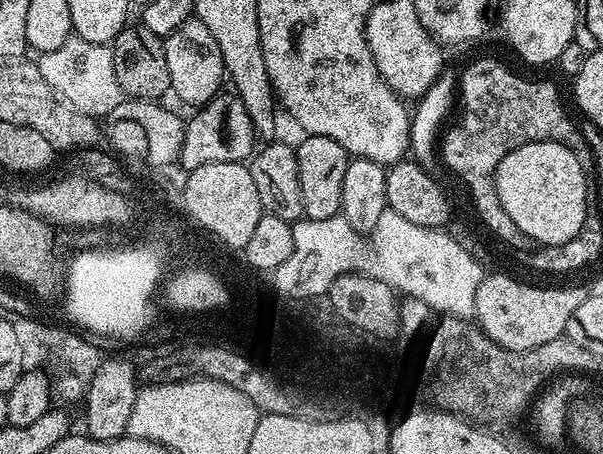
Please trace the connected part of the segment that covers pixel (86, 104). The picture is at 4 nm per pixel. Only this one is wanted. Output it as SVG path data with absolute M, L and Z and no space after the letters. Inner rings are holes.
M71 34L70 39L60 45L60 49L41 52L36 64L40 77L51 86L55 95L65 99L80 113L109 117L112 109L124 102L122 90L116 81L113 46L84 41L84 37Z

